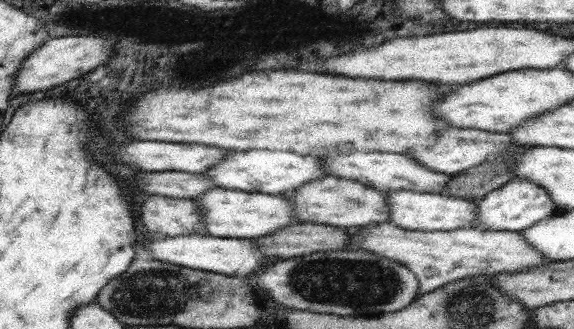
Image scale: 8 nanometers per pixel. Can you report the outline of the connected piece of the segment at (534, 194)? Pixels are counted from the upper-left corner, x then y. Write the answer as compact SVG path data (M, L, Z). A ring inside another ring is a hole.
M511 178L507 183L487 192L477 204L477 214L473 218L473 228L493 231L512 231L520 233L525 228L540 222L553 213L553 201L548 192L531 183L529 179Z

